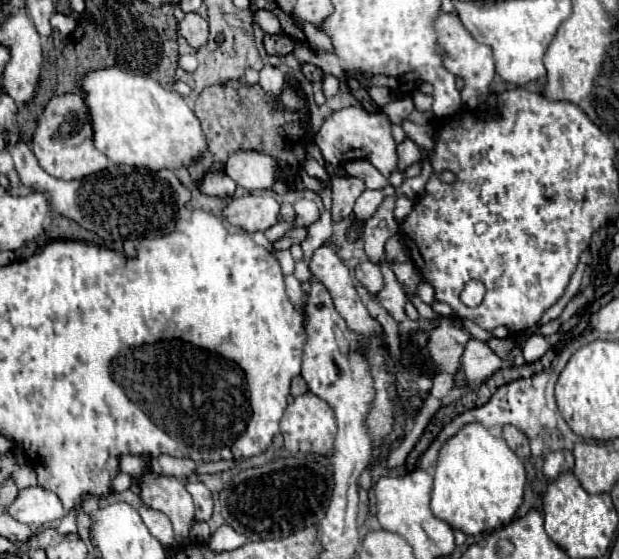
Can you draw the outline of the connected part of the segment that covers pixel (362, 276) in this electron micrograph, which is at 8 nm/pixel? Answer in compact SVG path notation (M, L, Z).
M362 261L356 265L356 279L370 291L370 293L378 293L378 289L382 287L382 271L378 263L372 261Z

